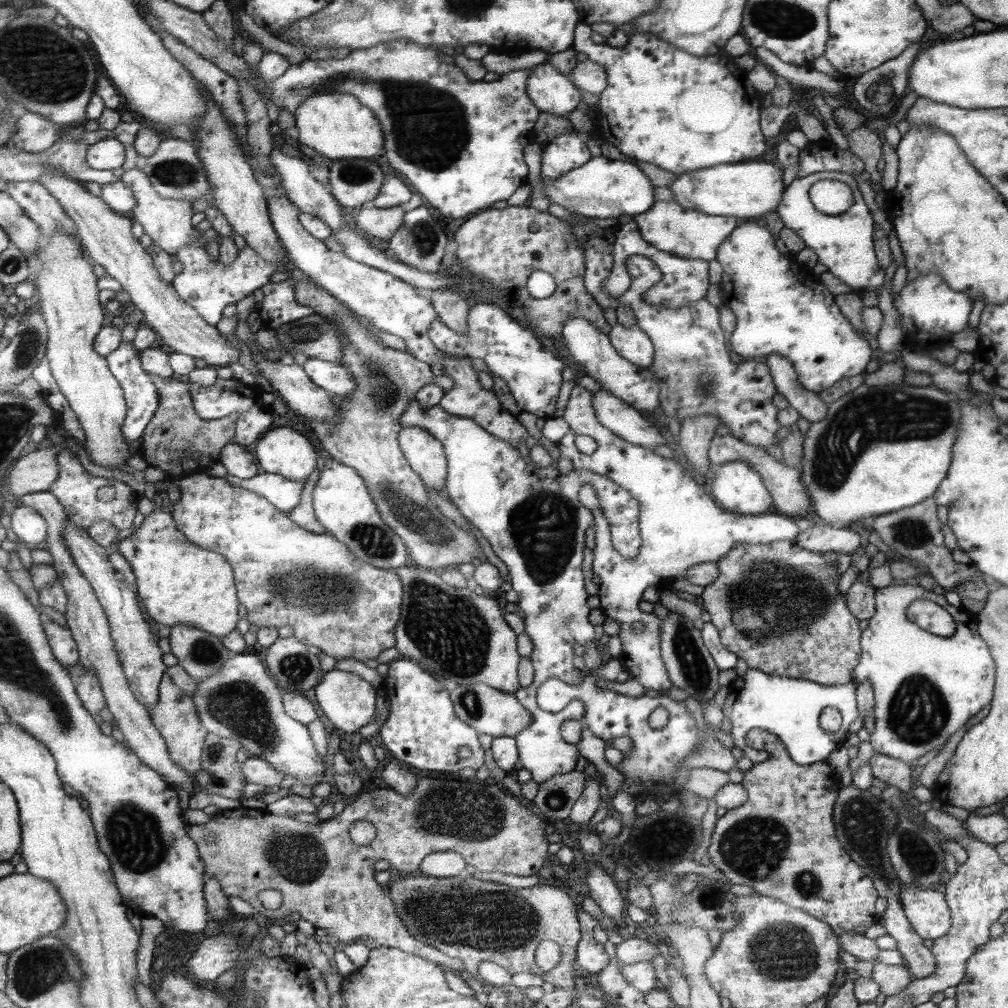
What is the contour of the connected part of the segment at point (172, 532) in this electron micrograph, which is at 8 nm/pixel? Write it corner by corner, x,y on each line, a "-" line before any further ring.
155,508
117,550
133,564
139,596
155,622
163,622
169,628
177,624
197,626
219,638
237,630
241,600
233,566
227,562
227,556
189,540
169,510

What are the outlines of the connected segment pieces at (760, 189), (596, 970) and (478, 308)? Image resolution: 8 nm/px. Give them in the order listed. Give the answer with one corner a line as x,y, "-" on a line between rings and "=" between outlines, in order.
745,162
745,164
717,164
717,166
709,166
709,168
701,168
701,170
693,170
693,172
685,172
685,174
677,174
677,178
665,186
667,190
671,190
671,196
675,204
679,204
683,210
693,210
699,214
707,214
707,216
733,216
737,220
753,220
753,218
763,218
769,212
773,212
785,194
783,182
781,182
783,172
777,170
771,164
761,162
=
579,912
577,918
581,924
581,940
577,944
577,954
575,954
577,964
587,974
603,974
609,968
609,960
603,946
597,944
591,936
591,930
597,926
597,922
585,912
=
475,304
469,314
469,330
455,332
441,318
435,318
429,328
429,336
437,350
447,356
475,358
485,362
487,370
495,378
503,378
523,412
531,412
537,418
557,418
557,398
563,386
565,362
545,348
545,340
537,338
537,332
515,322
515,318
497,304

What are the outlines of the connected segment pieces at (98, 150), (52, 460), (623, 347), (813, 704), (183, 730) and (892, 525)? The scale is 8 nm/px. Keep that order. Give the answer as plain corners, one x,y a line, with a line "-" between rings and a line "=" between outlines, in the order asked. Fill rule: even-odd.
115,138
101,140
89,150
89,164
95,170
119,170
127,162
127,148
=
39,448
39,452
27,452
27,456
23,456
15,464
11,472
11,486
7,488
7,492
11,494
11,498
49,492
59,476
59,454
=
635,324
635,326
613,326
613,332
607,334
611,348
615,354
619,354
623,360
639,366
649,368
653,364
653,344
649,342
649,336
=
747,668
743,676
731,682
725,704
721,706
721,714
727,724
731,724
731,736
735,740
735,748
743,754
743,758
751,760
751,764
761,764
767,760
767,754
755,748
749,748
745,742
745,734
753,730
763,730
773,734
785,744
789,758
797,766
809,764
825,764
829,754
843,746
843,738
847,734
847,726
851,726
857,718
855,710
855,684
841,686
819,686
811,680
789,678
779,674
765,674
755,668
-
825,708
835,708
841,714
841,728
833,734
827,734
819,726
819,716
=
165,674
165,678
163,678
163,684
161,684
161,702
151,710
151,718
153,718
155,728
161,732
161,736
169,744
171,760
177,762
183,770
191,772
191,776
195,778
201,772
205,744
207,744
207,738
211,734
201,724
193,698
189,698
189,694
185,694
185,690
181,690
181,686
177,686
173,682
173,676
169,676
169,674
=
923,500
917,506
909,506
909,508
901,508
897,512
889,512
889,514
881,514
875,518
873,522
873,530
879,534
879,538
891,548
891,552
895,552
897,556
903,556
909,562
915,562
917,566
921,566
927,576
931,576
945,592
953,592
957,588
957,584
965,582
965,580
975,580
981,578
983,572
973,568
971,564
957,564
951,560
951,550
947,550
943,546
943,536
941,536
941,522
935,516
935,500

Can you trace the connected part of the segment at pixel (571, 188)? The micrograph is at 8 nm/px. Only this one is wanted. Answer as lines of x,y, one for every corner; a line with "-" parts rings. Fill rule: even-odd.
595,156
581,168
575,168
573,172
563,174
561,178
547,178
545,174
541,178
541,190
545,198
551,202
551,206
561,206
575,216
581,218
599,218
599,220
611,220
621,216
635,218
649,212
653,208
653,186
643,176
643,172
637,168
635,162
621,162
621,160
609,160
603,156

